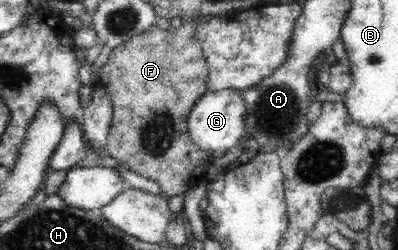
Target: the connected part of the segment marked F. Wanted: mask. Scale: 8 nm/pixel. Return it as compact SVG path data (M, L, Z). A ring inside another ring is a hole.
M193 17L183 21L179 28L162 30L157 25L133 35L127 42L118 43L101 66L98 86L107 91L113 105L111 128L108 132L107 154L126 169L159 183L165 198L185 194L206 181L206 166L211 156L194 144L188 132L188 118L193 105L208 90L209 67L204 47L197 41L198 20Z

